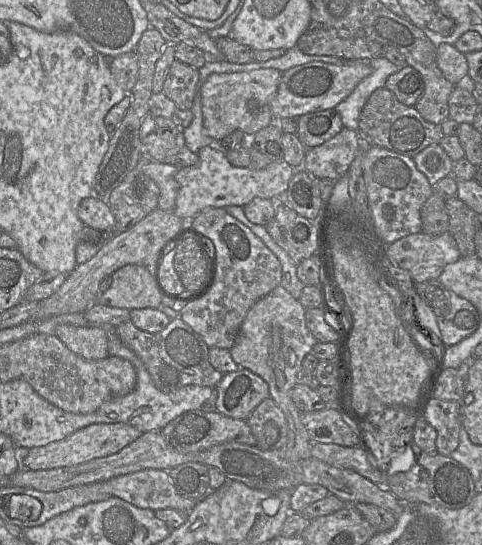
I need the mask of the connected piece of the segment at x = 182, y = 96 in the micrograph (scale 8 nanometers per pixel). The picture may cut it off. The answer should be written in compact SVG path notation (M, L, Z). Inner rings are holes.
M175 59L166 73L162 92L178 109L191 110L199 77L197 68Z

